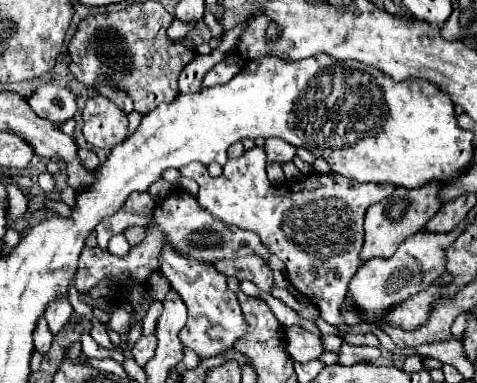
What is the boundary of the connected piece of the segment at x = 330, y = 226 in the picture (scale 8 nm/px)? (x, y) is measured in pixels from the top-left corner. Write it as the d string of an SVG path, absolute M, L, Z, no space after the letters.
M262 146L246 150L240 158L228 158L222 174L216 178L200 162L190 162L178 172L198 182L196 200L204 210L262 238L264 246L286 264L290 284L320 308L328 324L344 324L340 306L348 294L348 282L362 264L364 214L370 204L394 192L392 184L356 182L332 172L308 174L298 180L286 180L286 184L270 184Z

